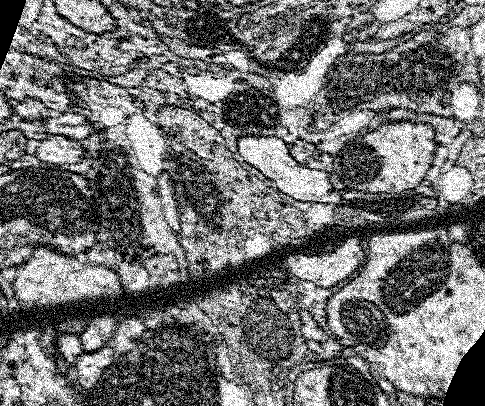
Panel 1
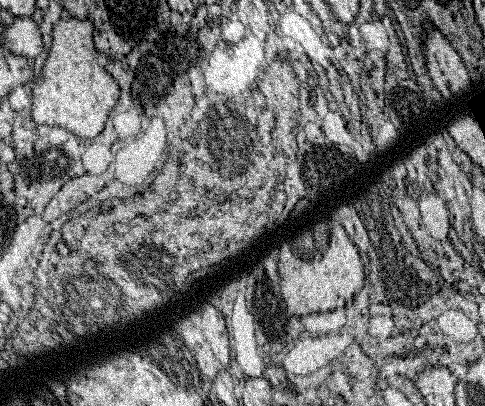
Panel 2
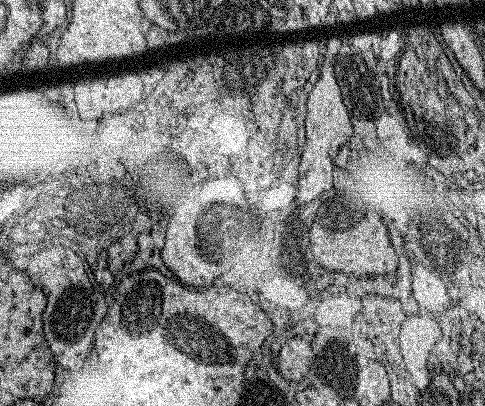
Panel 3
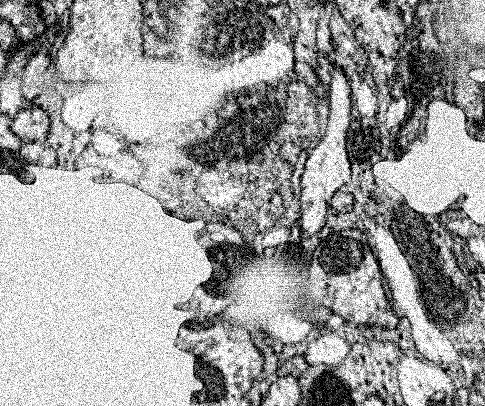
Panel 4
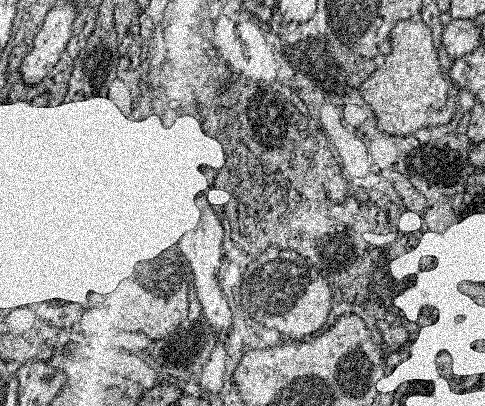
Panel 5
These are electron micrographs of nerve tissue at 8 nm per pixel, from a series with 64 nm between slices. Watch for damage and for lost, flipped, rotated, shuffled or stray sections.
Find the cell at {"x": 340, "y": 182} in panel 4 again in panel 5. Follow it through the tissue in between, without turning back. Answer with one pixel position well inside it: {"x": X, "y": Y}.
{"x": 201, "y": 233}

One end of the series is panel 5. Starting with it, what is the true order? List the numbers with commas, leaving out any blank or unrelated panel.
5, 2, 1, 3, 4

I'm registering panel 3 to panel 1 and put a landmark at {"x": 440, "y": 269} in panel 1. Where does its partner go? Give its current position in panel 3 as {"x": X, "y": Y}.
{"x": 213, "y": 359}

